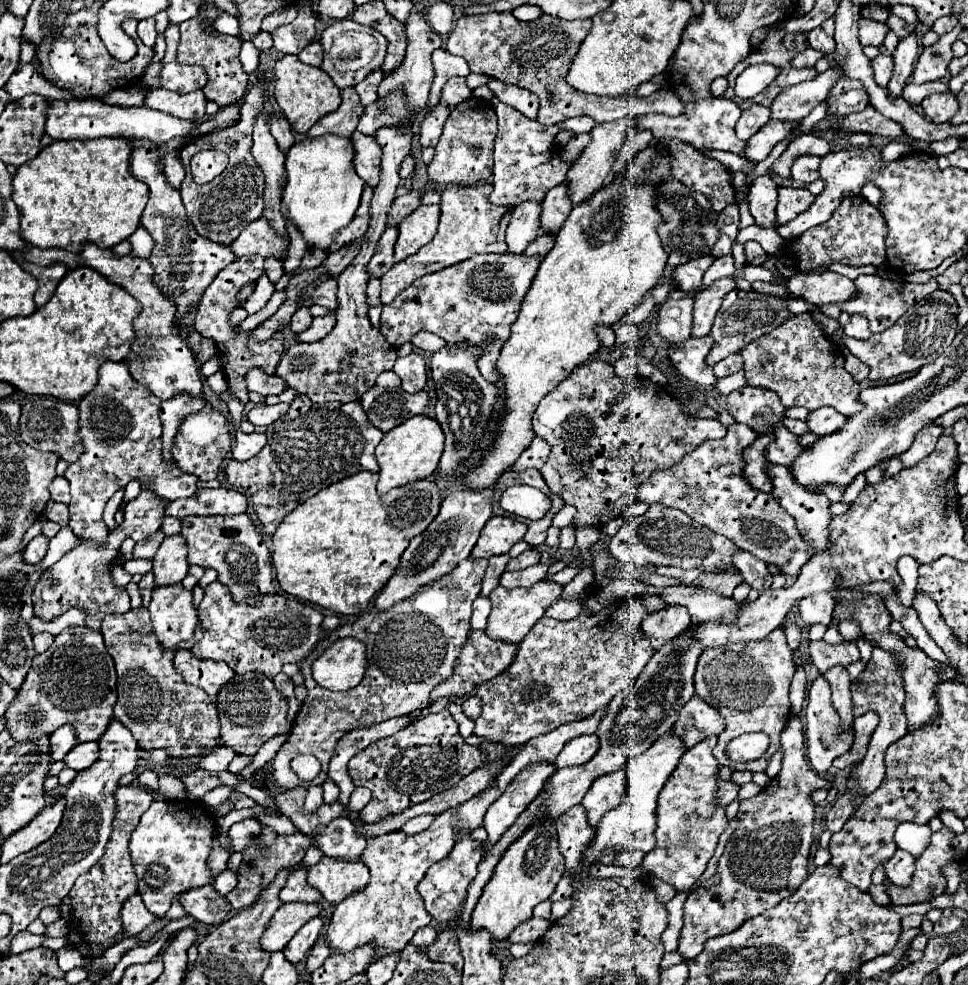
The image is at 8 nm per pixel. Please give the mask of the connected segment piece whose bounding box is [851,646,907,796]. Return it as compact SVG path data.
M879 646L873 648L873 656L871 662L867 662L865 672L851 684L851 694L853 694L853 714L861 716L865 712L875 712L879 716L879 726L875 730L875 734L871 736L869 742L869 750L865 754L865 758L859 762L859 780L863 782L865 788L865 796L875 792L885 776L885 750L889 744L893 744L895 740L899 740L905 732L907 732L907 718L904 713L905 690L903 684L903 666L899 664L899 660L895 660L893 652L887 652Z

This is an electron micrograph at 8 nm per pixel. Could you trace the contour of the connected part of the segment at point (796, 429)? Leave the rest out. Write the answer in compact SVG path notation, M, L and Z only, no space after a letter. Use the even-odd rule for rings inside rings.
M785 418L783 424L785 424L793 434L797 434L797 436L803 436L803 434L809 434L809 432L811 432L811 430L807 428L807 422L803 422L803 420L791 420L791 418Z

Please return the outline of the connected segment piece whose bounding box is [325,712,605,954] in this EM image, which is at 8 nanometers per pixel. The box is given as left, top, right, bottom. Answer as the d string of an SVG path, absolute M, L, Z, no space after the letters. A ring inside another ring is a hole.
M597 712L585 720L563 724L563 728L555 728L549 734L529 740L525 748L513 758L513 762L495 778L493 784L489 784L483 792L479 792L479 796L473 796L465 804L459 804L459 808L453 808L435 816L435 820L431 822L427 830L413 834L413 836L397 830L391 834L369 838L361 860L371 870L371 880L365 886L365 890L349 896L347 900L335 906L333 918L325 932L331 954L337 954L337 952L345 954L345 952L351 952L351 948L359 948L365 944L371 944L373 948L379 946L391 952L403 950L405 944L413 938L413 934L431 922L431 914L425 910L423 898L417 892L417 884L423 880L427 868L443 860L453 850L459 832L467 834L467 830L475 830L483 824L483 816L487 808L507 790L507 786L513 782L513 778L519 772L523 772L525 768L537 762L555 762L555 756L561 752L565 742L569 742L571 738L579 734L593 734L603 716L605 712Z

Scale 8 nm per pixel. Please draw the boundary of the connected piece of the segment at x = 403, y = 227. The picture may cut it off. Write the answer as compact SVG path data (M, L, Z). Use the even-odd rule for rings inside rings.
M419 206L399 224L399 238L395 244L395 262L405 260L411 252L417 252L425 246L437 232L439 208L437 206Z

